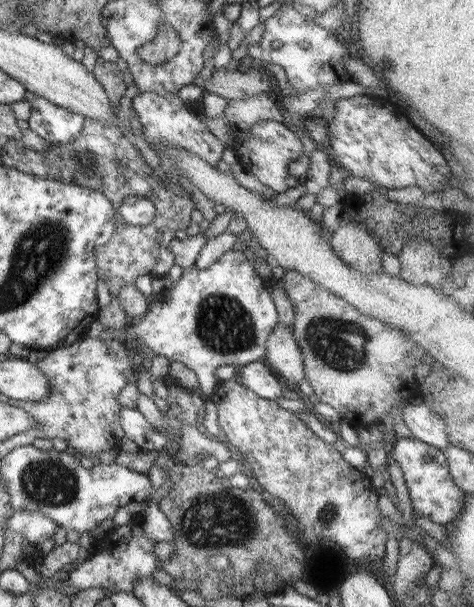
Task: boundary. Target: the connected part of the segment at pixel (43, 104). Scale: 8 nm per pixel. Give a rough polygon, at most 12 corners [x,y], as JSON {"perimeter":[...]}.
{"perimeter":[[39,96],[29,129],[52,149],[81,134],[82,114]]}

